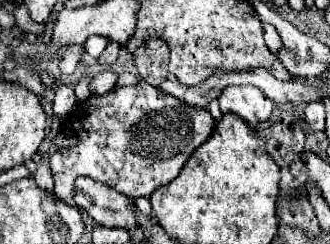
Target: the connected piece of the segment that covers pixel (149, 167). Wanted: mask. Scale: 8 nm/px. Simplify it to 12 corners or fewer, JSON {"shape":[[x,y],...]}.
{"shape":[[141,81],[93,93],[51,155],[71,203],[87,175],[129,199],[179,175],[207,109]]}

